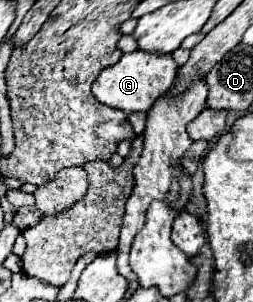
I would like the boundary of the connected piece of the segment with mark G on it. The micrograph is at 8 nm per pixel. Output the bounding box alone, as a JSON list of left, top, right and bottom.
[93,51,179,113]

